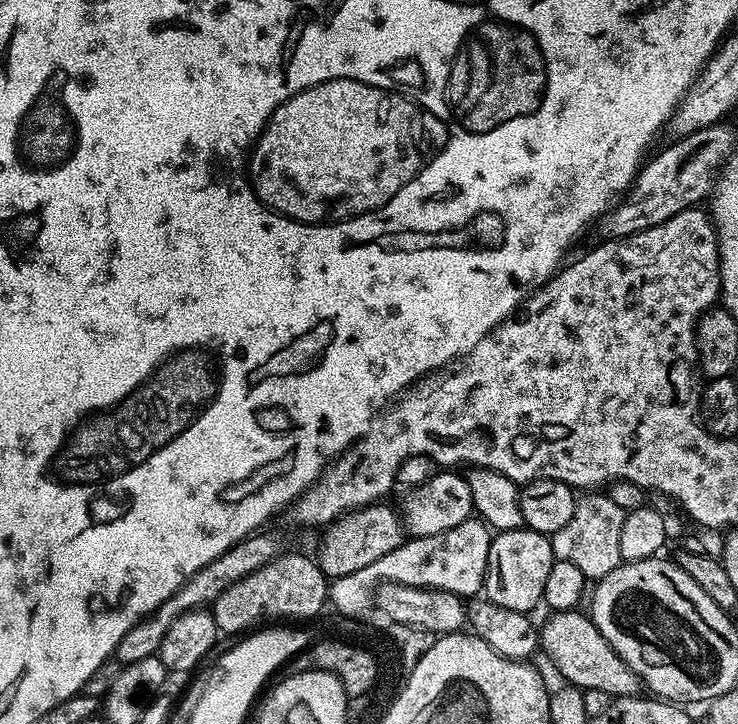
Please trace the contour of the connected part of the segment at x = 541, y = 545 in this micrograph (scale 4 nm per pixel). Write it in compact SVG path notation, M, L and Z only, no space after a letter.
M526 527L515 528L509 532L497 531L492 538L490 560L494 565L494 572L500 575L500 588L489 587L486 592L487 599L515 612L531 613L531 608L544 599L546 578L550 574L553 559L552 541L545 533Z

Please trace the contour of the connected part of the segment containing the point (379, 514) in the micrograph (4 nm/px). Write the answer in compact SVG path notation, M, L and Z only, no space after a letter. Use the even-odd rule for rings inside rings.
M377 502L366 508L353 508L337 517L323 529L324 537L314 551L314 559L323 570L325 576L335 578L354 574L354 570L362 570L362 566L370 566L378 562L385 552L399 548L406 539L401 519L387 508L387 503ZM380 538L382 547L380 548Z

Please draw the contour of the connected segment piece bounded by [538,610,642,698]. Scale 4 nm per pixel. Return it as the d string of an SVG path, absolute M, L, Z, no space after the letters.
M583 611L552 612L545 622L544 629L538 632L538 644L546 655L552 659L552 664L565 677L567 683L576 685L583 690L602 690L608 696L634 696L641 691L639 679L633 675L624 664L620 655L612 649L610 642L598 630L591 615Z

